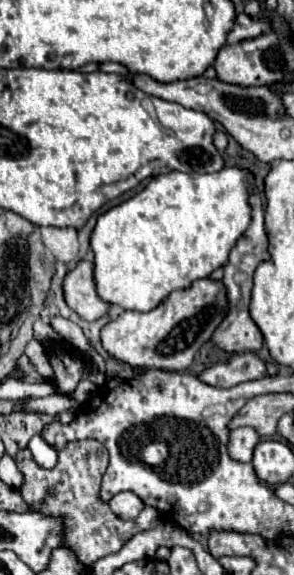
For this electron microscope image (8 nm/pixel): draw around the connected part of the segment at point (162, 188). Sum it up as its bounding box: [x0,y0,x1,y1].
[90,167,254,311]

